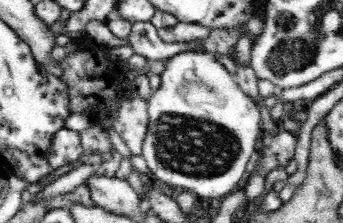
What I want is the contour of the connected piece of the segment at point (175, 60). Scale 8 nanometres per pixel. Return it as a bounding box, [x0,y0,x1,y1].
[142,51,261,198]

